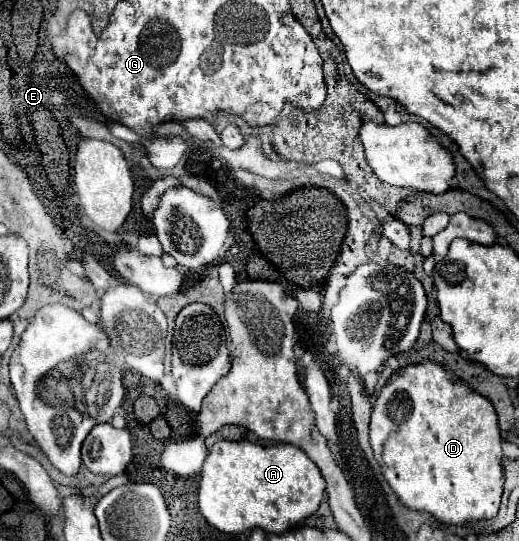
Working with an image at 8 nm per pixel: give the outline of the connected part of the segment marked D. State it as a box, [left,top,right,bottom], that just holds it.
[369,361,503,525]

